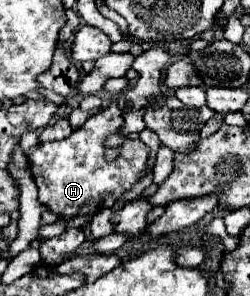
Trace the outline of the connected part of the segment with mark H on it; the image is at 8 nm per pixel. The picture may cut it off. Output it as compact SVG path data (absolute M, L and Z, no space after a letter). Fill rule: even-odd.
M111 102L107 104L105 110L87 118L87 122L81 128L73 130L71 136L57 142L39 142L35 148L29 150L27 154L29 170L39 188L39 202L47 210L57 214L59 218L85 216L87 222L83 224L83 228L87 228L89 222L93 220L93 214L101 210L105 198L113 198L115 202L119 202L123 194L131 190L135 182L139 182L139 178L145 172L149 148L137 138L129 140L127 136L123 136L121 134L123 124L125 124L123 112L119 110L117 102ZM111 134L123 136L125 142L117 146L119 156L109 162L105 160L107 150L105 140Z

